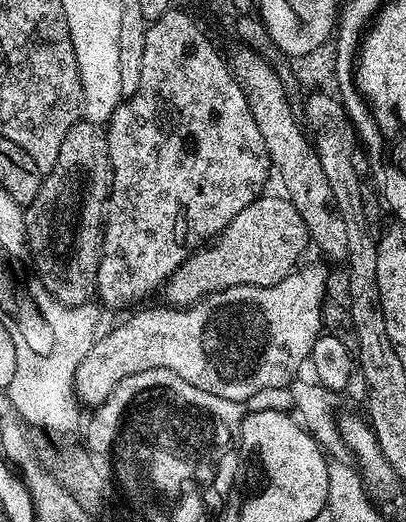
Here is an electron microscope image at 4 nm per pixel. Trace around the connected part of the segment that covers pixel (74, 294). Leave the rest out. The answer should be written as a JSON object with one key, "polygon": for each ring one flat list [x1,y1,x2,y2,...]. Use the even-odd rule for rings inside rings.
{"polygon":[[79,119,70,128,68,135,64,135,56,167,52,167,43,176,40,191,36,191,36,199,32,199,32,203,24,209,26,241,30,244,31,255,34,256,33,272,44,283,44,287,48,287,50,294,66,305,85,305,95,296,98,287,98,258,102,252,104,214,108,204,107,185,112,177,106,130,101,124,86,120]]}

